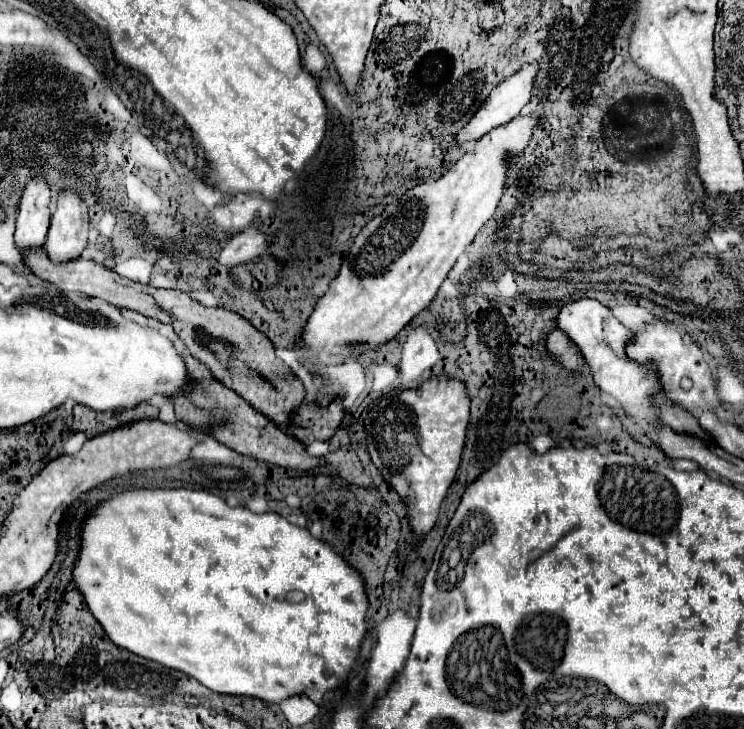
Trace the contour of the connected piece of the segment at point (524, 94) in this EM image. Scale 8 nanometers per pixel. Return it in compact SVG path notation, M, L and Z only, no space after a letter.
M529 63L511 77L507 77L501 85L497 85L487 97L487 101L481 105L481 109L475 113L471 123L467 123L463 131L459 131L457 141L459 143L475 141L483 137L487 131L491 131L491 127L497 127L499 123L507 123L513 117L517 117L519 111L531 99L531 91L539 71L541 65Z

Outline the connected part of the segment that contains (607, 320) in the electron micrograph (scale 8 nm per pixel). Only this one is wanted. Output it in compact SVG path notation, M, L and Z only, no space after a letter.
M595 299L573 301L561 309L557 323L559 329L567 333L579 347L597 387L615 397L631 419L635 419L641 425L665 425L677 433L687 433L705 443L713 443L713 439L701 429L701 425L691 413L687 413L685 409L681 409L679 405L675 405L665 397L655 365L653 363L641 365L627 357L625 347L633 339L633 333L605 305L601 305Z

